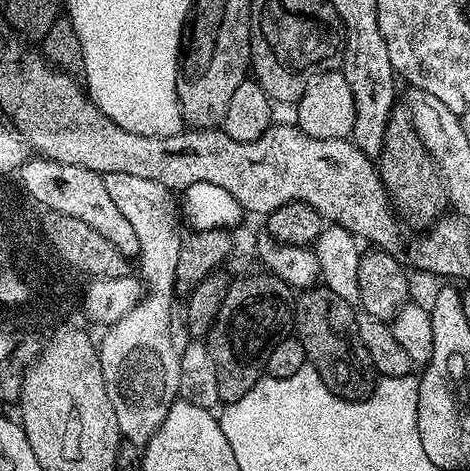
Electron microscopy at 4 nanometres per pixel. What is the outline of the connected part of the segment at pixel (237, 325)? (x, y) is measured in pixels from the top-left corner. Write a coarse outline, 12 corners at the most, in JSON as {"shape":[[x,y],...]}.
{"shape":[[271,273],[228,285],[206,339],[223,404],[264,377],[294,327]]}

